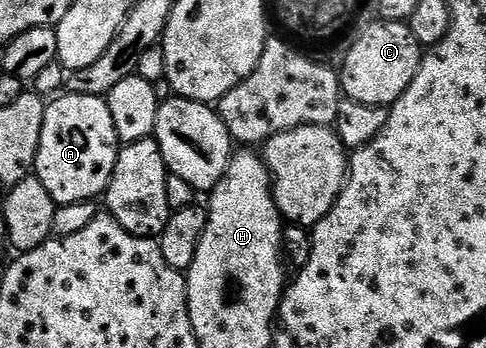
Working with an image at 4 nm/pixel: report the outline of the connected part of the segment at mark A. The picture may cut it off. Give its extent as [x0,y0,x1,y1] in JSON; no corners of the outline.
[34,92,119,206]

